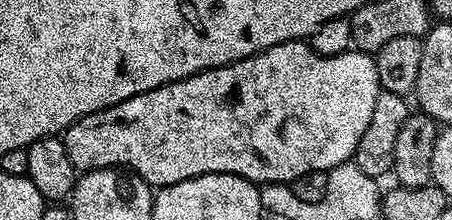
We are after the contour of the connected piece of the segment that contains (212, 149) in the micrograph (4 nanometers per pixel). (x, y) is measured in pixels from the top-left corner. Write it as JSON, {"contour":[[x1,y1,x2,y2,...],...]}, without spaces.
{"contour":[[295,39,274,45,270,49,260,51,245,59,239,59,225,67,215,67,209,71,200,71,188,79,179,79,173,83,162,85,153,91,130,97,118,105,108,107,93,115,82,117,76,123,68,126,62,138,66,145,66,153,70,153,70,161,77,172,97,171,103,167,127,169,131,174,141,175,153,188,169,187,178,181,193,179,199,175,210,173,230,173,243,179,248,179,257,185,265,183,283,183,291,185,296,178,315,170,329,172,333,167,349,162,358,149,358,141,362,133,366,133,366,125,370,125,370,116,374,114,374,101,378,101,382,88,376,72,376,61,371,54,349,49,338,53,334,57,320,55,307,42]]}

